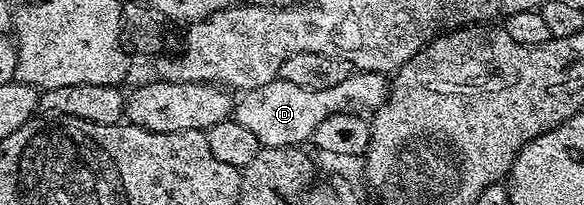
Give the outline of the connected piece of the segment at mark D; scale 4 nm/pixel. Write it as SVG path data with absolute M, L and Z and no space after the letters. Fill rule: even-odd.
M354 70L347 78L343 78L343 82L339 82L339 86L331 86L331 90L307 90L278 78L267 82L267 86L255 86L241 92L233 105L232 119L238 120L247 130L252 130L263 148L292 148L312 141L319 122L331 114L376 112L383 106L390 91L390 81L383 72Z

